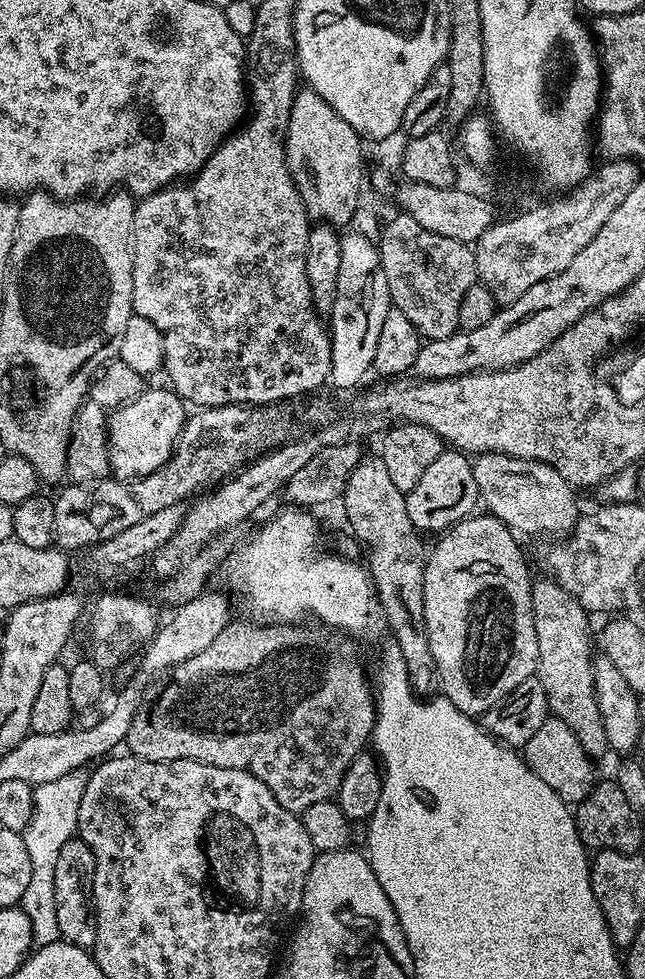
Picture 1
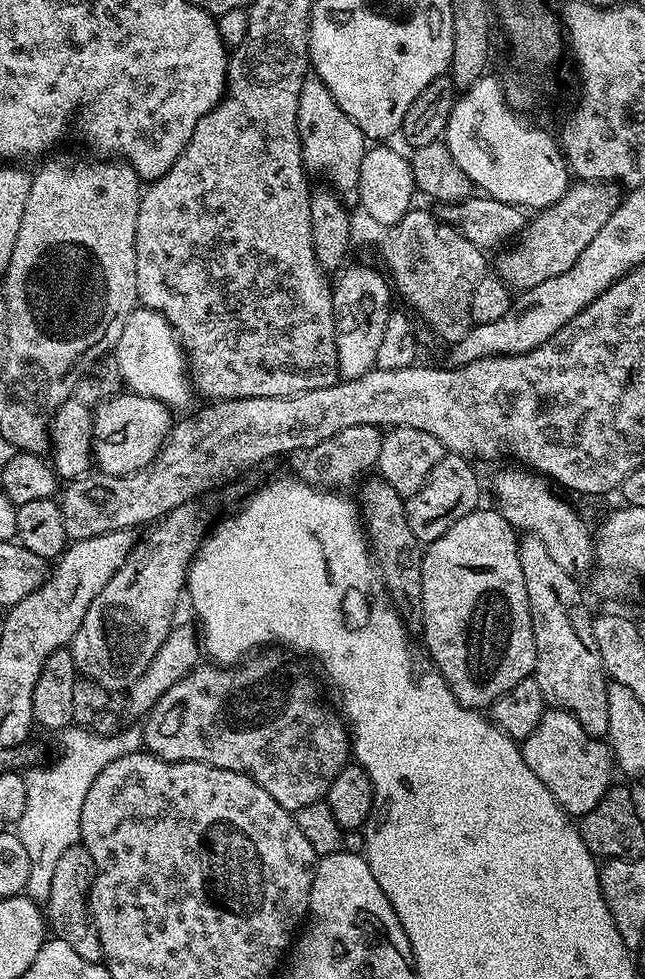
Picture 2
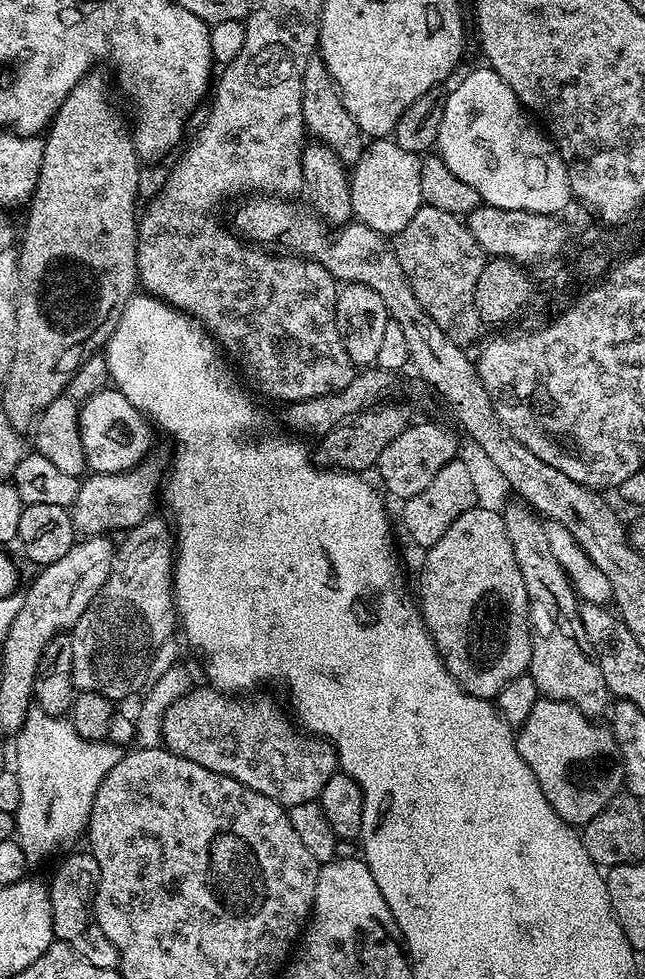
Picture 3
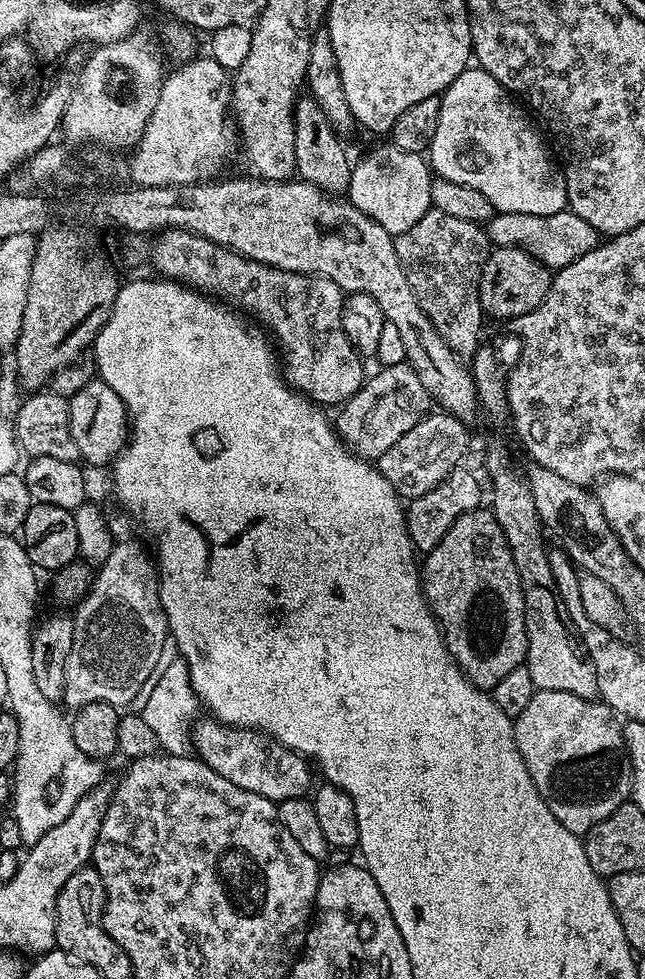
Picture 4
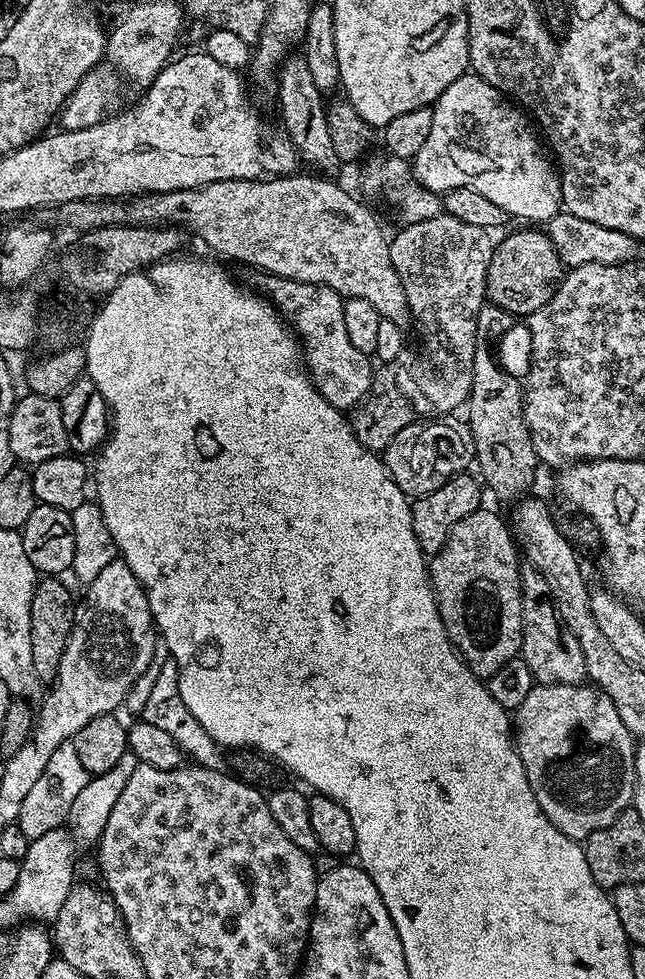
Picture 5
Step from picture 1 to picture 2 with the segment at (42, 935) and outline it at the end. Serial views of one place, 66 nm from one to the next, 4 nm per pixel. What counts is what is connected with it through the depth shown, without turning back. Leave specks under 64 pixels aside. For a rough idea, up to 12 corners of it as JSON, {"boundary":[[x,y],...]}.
{"boundary":[[139,723],[108,737],[82,726],[24,776],[18,835],[29,899],[46,902],[80,843],[82,802],[102,770],[139,752]]}

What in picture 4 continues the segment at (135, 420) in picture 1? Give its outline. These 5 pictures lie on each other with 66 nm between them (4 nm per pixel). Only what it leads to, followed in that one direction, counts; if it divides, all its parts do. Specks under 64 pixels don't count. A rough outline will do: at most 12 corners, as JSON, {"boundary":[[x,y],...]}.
{"boundary":[[94,378],[70,397],[80,460],[111,465],[130,439],[122,398]]}

